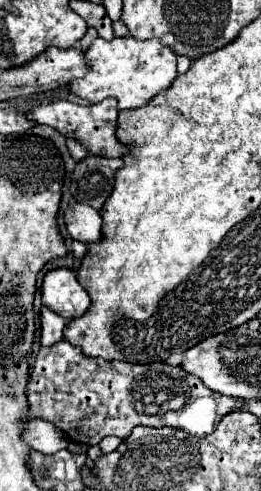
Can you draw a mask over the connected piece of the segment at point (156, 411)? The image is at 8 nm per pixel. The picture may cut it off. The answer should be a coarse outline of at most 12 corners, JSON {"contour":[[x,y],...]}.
{"contour":[[41,347],[31,417],[95,445],[213,433],[241,407],[181,367]]}

